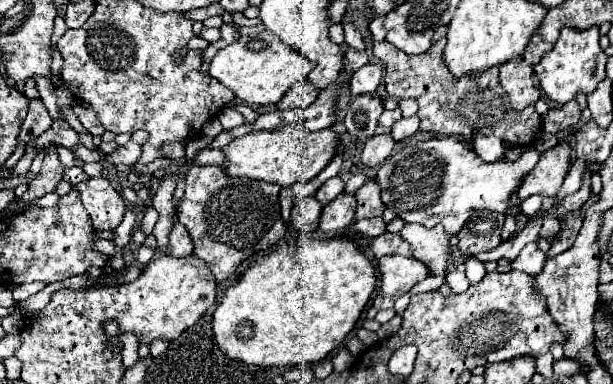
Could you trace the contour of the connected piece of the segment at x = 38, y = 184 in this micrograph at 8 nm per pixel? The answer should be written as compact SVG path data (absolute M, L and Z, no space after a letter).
M51 147L43 159L43 165L41 165L41 173L37 175L37 179L29 185L27 193L21 197L23 201L33 201L33 199L39 199L47 193L53 193L59 185L59 181L63 179L63 171L65 167L61 165L59 161L59 155L55 151L55 147Z

